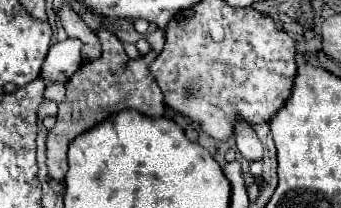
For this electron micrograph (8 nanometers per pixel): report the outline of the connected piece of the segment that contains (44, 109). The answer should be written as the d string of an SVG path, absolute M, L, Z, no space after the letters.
M43 100L39 106L39 112L37 112L39 122L43 122L47 116L57 116L57 104L51 100Z

